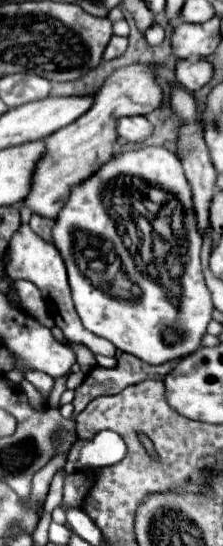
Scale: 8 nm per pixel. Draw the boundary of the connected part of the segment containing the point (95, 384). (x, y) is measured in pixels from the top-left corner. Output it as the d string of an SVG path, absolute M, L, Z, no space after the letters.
M120 353L116 367L94 367L82 381L82 385L76 389L76 397L72 402L74 407L73 417L77 415L96 397L100 395L114 395L120 393L128 385L136 385L146 379L164 379L174 367L176 359L170 363L154 365L142 363L142 359L134 359L134 355Z

